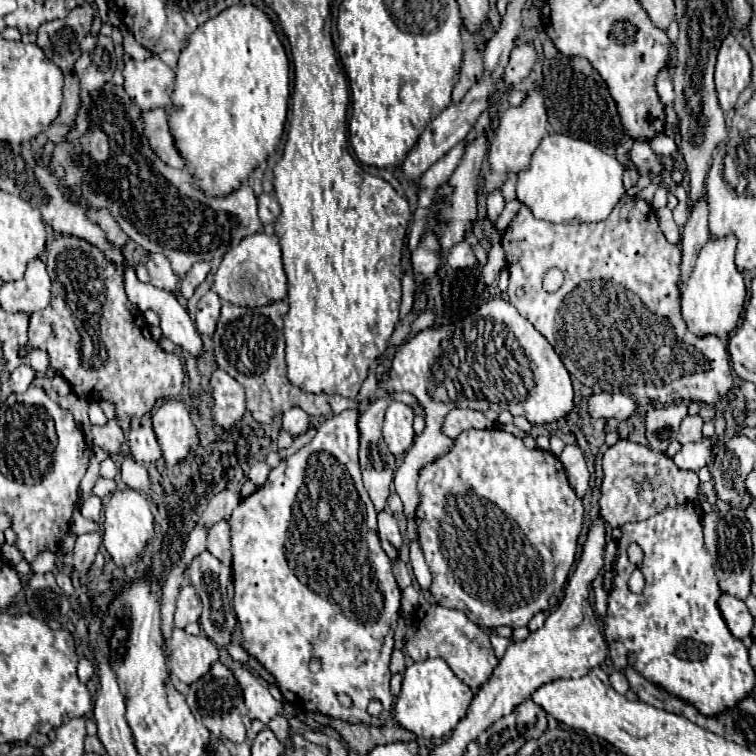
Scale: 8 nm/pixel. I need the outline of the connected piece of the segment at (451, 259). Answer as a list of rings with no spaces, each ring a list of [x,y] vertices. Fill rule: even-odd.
[[[459,241],[457,245],[453,245],[449,251],[447,251],[447,267],[451,269],[461,269],[461,267],[473,267],[477,263],[473,251],[471,251],[471,245],[467,241]]]

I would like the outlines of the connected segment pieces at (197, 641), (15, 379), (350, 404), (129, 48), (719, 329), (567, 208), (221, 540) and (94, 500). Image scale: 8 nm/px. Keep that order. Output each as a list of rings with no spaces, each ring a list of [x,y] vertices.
[[[173,629],[171,651],[171,675],[183,683],[197,681],[219,661],[219,649],[207,635],[193,637],[183,629]]]
[[[29,365],[17,367],[17,369],[11,373],[11,379],[9,379],[11,391],[13,391],[13,393],[25,393],[27,387],[33,383],[33,379],[35,379],[35,371],[33,371]]]
[[[336,394],[329,397],[329,403],[334,415],[338,415],[345,409],[355,409],[360,406],[360,404],[355,403],[353,398],[344,398]]]
[[[123,29],[122,35],[124,52],[131,56],[133,59],[143,60],[147,59],[147,57],[152,56],[152,54],[147,51],[147,49],[136,42],[134,36],[130,31]]]
[[[723,237],[723,239],[709,239],[709,243],[701,249],[699,257],[697,257],[697,265],[689,277],[689,281],[681,287],[681,315],[689,327],[689,331],[697,337],[705,337],[705,335],[717,335],[719,339],[729,337],[731,331],[737,329],[739,321],[741,321],[741,313],[743,313],[743,303],[745,303],[745,283],[743,283],[743,275],[737,271],[735,267],[735,245],[737,239],[735,237]]]
[[[549,133],[531,157],[525,173],[519,173],[517,199],[527,205],[537,219],[551,223],[599,223],[625,193],[625,167],[611,155],[587,141]]]
[[[221,519],[221,521],[217,521],[217,523],[209,529],[207,549],[209,549],[223,565],[231,565],[231,527],[229,527],[229,519]]]
[[[93,495],[93,497],[89,497],[87,501],[80,506],[80,512],[83,513],[87,519],[91,519],[91,521],[99,521],[101,505],[103,505],[103,499],[97,497],[97,495]]]

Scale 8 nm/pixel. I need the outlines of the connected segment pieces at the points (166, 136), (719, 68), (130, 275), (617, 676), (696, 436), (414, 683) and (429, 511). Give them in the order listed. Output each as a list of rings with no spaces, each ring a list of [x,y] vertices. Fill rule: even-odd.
[[[151,109],[151,111],[141,111],[143,119],[143,133],[149,141],[149,147],[157,153],[157,157],[171,165],[171,167],[185,167],[185,161],[181,153],[175,149],[173,135],[169,131],[169,121],[167,121],[167,111],[165,109]]]
[[[729,35],[721,43],[715,65],[715,85],[717,85],[719,105],[725,113],[735,107],[737,97],[749,83],[751,83],[749,53],[739,45],[739,41],[733,35]]]
[[[127,269],[125,271],[125,291],[127,291],[127,297],[141,309],[141,311],[147,311],[147,309],[153,309],[159,319],[161,319],[161,331],[163,331],[163,337],[167,337],[169,341],[173,341],[175,345],[179,345],[183,351],[187,351],[191,357],[195,359],[201,359],[205,349],[203,349],[203,341],[201,341],[201,335],[197,333],[195,325],[191,323],[189,319],[189,313],[185,311],[185,307],[181,307],[181,303],[177,301],[177,297],[173,297],[171,293],[165,293],[163,289],[157,289],[155,285],[151,283],[141,283],[137,277],[135,277],[135,271],[133,269]]]
[[[615,671],[609,675],[610,685],[620,694],[625,694],[629,690],[629,684],[624,671]]]
[[[695,415],[695,417],[685,417],[683,423],[681,423],[677,441],[679,441],[681,445],[683,445],[683,443],[701,441],[701,439],[703,439],[703,435],[701,435],[701,425],[703,425],[703,419],[701,419],[699,415]]]
[[[443,659],[417,661],[409,665],[403,675],[401,695],[395,701],[395,719],[401,723],[401,727],[413,731],[417,737],[441,739],[455,729],[457,721],[465,715],[471,699],[471,687],[465,685]]]
[[[467,429],[465,433],[461,433],[455,439],[455,445],[451,447],[451,451],[443,457],[439,457],[437,461],[433,461],[431,465],[427,465],[425,469],[421,469],[419,473],[419,495],[421,495],[421,503],[417,507],[415,513],[415,523],[417,523],[417,531],[419,531],[419,543],[425,555],[425,561],[433,573],[433,583],[431,583],[431,595],[435,597],[435,601],[443,607],[451,607],[451,609],[459,609],[463,611],[473,623],[477,623],[481,629],[493,631],[501,625],[505,627],[525,627],[531,617],[539,611],[549,613],[557,603],[559,603],[559,593],[563,591],[565,583],[567,583],[567,575],[571,571],[571,565],[575,561],[575,551],[577,551],[577,537],[581,533],[583,527],[583,501],[581,497],[575,495],[575,491],[571,489],[563,463],[551,453],[551,451],[541,451],[541,449],[527,449],[523,445],[521,439],[517,439],[511,433],[505,433],[501,429]],[[459,529],[461,529],[461,537],[469,543],[469,545],[459,545]]]

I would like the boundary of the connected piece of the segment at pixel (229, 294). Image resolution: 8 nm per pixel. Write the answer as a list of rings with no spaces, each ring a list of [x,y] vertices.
[[[255,233],[245,237],[237,247],[223,255],[223,261],[215,273],[213,289],[221,301],[241,305],[241,307],[263,307],[287,297],[287,277],[281,263],[281,247],[277,235]]]

